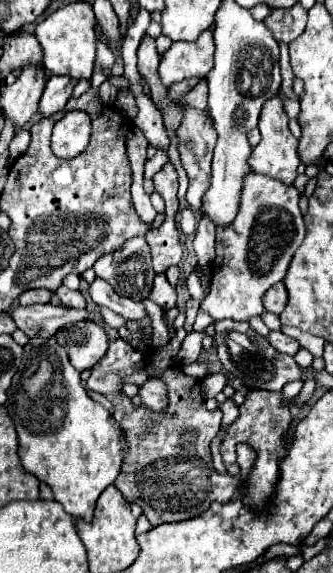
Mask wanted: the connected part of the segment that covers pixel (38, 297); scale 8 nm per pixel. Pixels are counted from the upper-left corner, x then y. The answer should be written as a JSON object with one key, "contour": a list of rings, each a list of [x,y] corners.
{"contour":[[[27,290],[21,294],[19,304],[21,306],[33,306],[33,304],[47,304],[51,302],[53,292],[51,290]]]}

